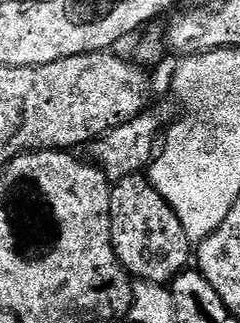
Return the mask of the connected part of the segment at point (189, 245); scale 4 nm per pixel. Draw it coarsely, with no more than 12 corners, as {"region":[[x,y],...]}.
{"region":[[147,174],[115,180],[112,244],[133,280],[171,284],[194,243]]}

